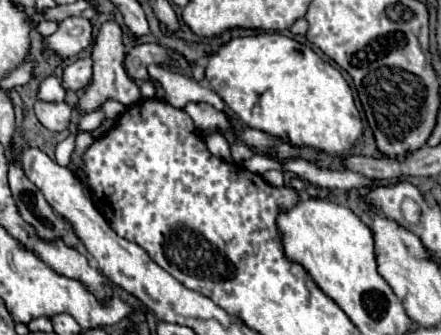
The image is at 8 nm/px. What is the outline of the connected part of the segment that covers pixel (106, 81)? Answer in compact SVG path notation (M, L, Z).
M106 21L100 31L98 31L98 37L94 39L92 43L92 59L94 59L94 79L90 83L90 87L84 91L80 103L78 103L78 111L80 113L88 113L88 111L94 111L96 107L104 105L106 99L116 99L124 105L130 105L130 103L136 103L140 99L140 93L138 93L138 85L126 75L126 69L124 69L124 43L122 43L122 27L116 23L116 21Z

